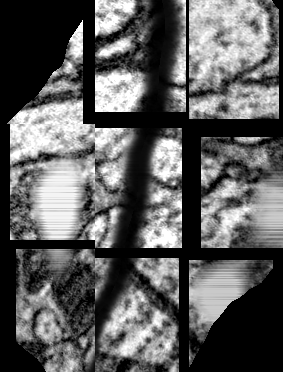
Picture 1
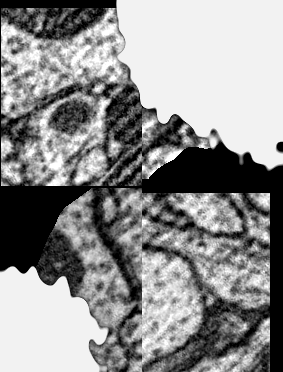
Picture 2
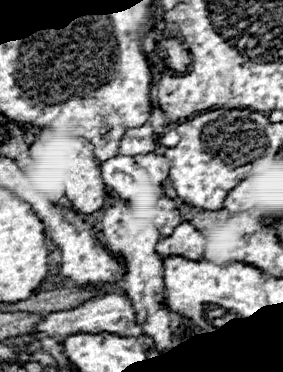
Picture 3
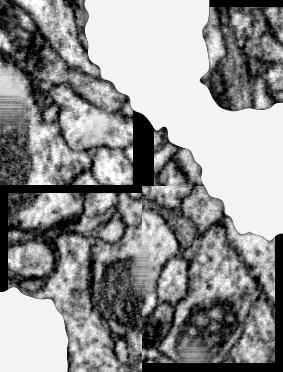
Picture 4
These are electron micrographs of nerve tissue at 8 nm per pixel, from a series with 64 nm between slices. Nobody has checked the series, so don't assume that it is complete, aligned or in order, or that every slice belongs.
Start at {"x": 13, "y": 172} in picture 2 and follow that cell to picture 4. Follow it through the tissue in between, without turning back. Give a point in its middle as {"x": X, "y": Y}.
{"x": 133, "y": 211}

